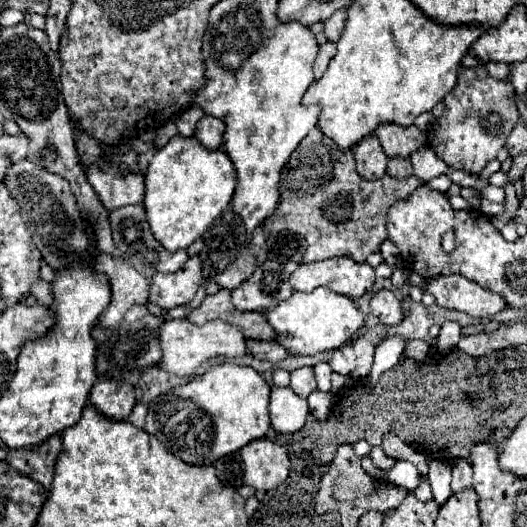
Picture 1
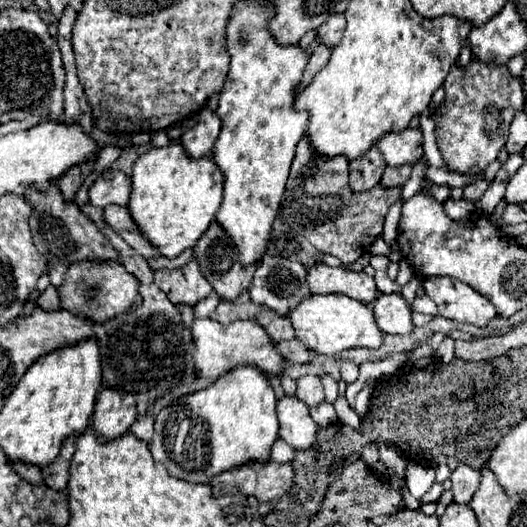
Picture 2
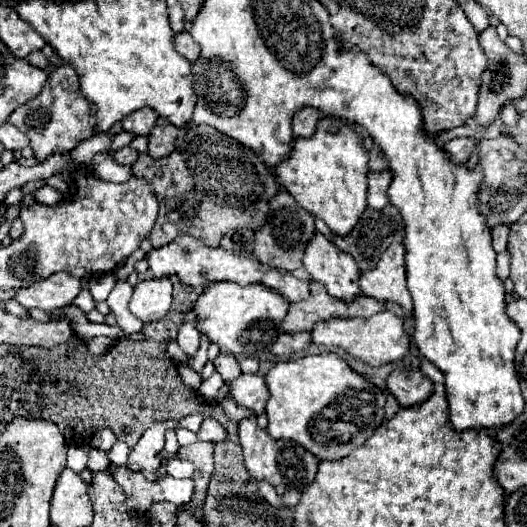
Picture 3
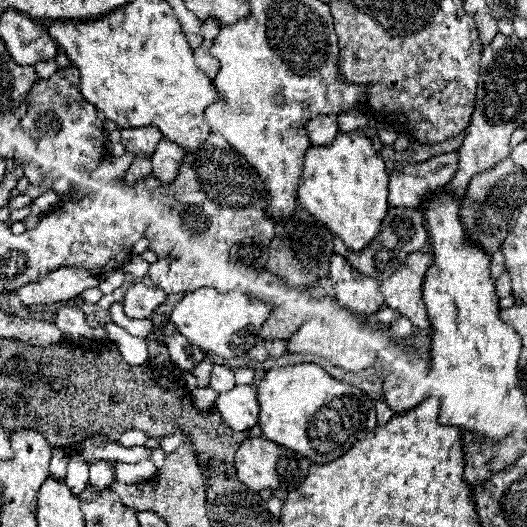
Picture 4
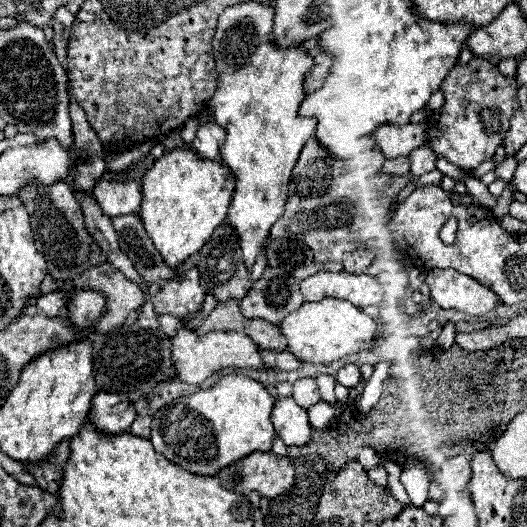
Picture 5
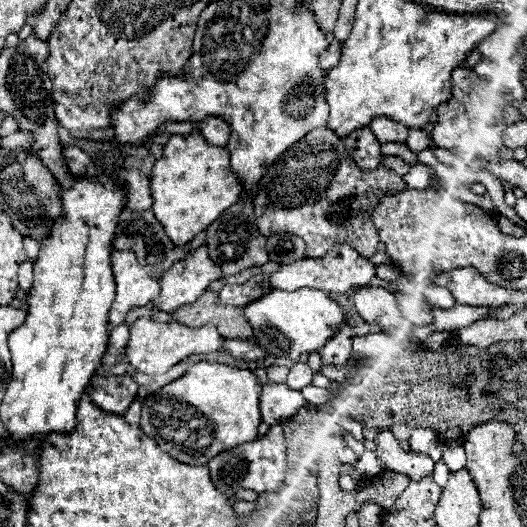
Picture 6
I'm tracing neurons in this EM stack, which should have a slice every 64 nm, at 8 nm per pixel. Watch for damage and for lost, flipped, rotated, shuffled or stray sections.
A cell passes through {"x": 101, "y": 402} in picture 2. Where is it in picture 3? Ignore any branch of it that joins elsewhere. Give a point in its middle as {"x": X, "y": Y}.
{"x": 411, "y": 388}

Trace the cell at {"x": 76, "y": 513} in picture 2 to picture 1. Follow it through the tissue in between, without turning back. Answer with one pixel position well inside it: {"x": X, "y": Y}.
{"x": 125, "y": 520}

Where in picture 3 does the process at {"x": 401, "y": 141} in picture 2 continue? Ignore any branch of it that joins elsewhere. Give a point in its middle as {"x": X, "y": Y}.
{"x": 140, "y": 123}

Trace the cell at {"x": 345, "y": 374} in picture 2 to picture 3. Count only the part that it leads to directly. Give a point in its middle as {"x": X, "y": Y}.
{"x": 187, "y": 338}

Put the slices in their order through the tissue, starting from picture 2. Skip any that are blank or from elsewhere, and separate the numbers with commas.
2, 5, 1, 4, 6, 3

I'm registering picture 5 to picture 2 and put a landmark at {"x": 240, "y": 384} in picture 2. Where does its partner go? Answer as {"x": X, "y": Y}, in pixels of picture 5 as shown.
{"x": 238, "y": 392}

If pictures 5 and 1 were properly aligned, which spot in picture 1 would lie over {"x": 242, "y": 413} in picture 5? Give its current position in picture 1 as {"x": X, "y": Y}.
{"x": 240, "y": 406}

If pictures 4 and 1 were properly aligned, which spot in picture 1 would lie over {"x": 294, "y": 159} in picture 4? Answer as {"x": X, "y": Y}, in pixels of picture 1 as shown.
{"x": 241, "y": 156}

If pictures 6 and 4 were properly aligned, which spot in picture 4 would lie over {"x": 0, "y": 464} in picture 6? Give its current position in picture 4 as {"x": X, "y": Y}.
{"x": 510, "y": 457}

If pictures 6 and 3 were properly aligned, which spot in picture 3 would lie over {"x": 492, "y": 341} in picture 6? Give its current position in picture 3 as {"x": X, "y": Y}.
{"x": 36, "y": 345}

